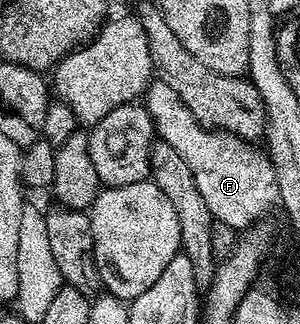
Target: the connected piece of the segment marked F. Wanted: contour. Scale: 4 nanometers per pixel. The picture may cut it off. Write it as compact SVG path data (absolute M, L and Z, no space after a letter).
M153 82L149 84L148 91L144 93L142 97L142 103L145 108L148 109L148 113L150 114L152 121L156 126L156 135L159 137L163 143L169 144L170 146L174 146L174 150L178 150L178 154L182 154L182 158L186 162L186 166L190 166L190 174L194 174L194 182L198 186L198 190L202 194L202 199L206 202L206 206L210 206L210 214L212 215L213 220L221 223L228 224L231 228L235 228L237 230L247 229L249 226L247 224L252 224L255 220L260 220L264 215L267 214L268 211L271 210L272 207L277 207L280 204L280 187L278 186L278 182L276 181L276 171L274 170L274 166L272 165L272 161L268 159L267 155L263 151L260 152L258 149L254 148L249 141L239 138L239 136L232 135L229 132L217 130L215 128L205 128L203 125L196 120L194 114L187 109L187 106L184 105L174 92L170 88L170 86L161 83L161 82Z

